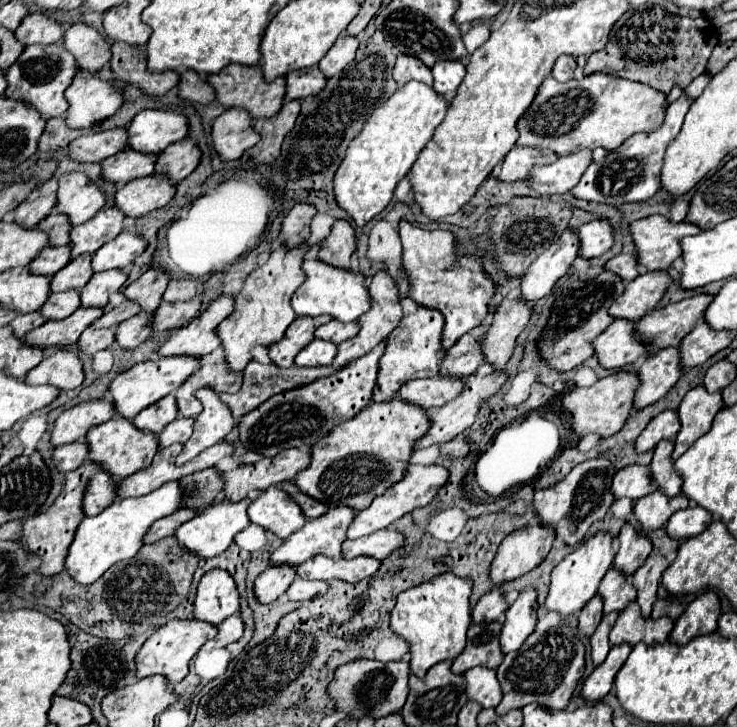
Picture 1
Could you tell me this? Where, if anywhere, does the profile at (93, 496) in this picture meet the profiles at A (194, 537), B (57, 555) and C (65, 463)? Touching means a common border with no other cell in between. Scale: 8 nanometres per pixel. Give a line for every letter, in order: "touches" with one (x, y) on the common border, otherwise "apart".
A: apart
B: touches (85, 491)
C: apart

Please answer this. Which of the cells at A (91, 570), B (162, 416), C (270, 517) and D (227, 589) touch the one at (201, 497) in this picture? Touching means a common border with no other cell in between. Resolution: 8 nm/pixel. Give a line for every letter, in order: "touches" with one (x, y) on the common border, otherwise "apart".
A: touches (186, 492)
B: apart
C: apart
D: apart

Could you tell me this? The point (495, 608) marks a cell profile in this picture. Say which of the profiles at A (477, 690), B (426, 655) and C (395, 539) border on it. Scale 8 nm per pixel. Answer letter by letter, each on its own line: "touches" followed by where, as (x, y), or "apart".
A: apart
B: touches (471, 616)
C: apart

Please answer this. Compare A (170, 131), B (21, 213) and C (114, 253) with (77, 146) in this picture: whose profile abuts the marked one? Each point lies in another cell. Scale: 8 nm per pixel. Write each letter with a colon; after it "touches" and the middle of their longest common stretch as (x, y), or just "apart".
A: touches (127, 136)
B: apart
C: apart

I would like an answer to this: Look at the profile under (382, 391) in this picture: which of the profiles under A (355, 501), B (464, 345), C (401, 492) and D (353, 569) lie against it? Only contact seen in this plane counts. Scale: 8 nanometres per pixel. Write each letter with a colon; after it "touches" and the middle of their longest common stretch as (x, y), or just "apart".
A: touches (385, 401)
B: touches (443, 361)
C: apart
D: apart

